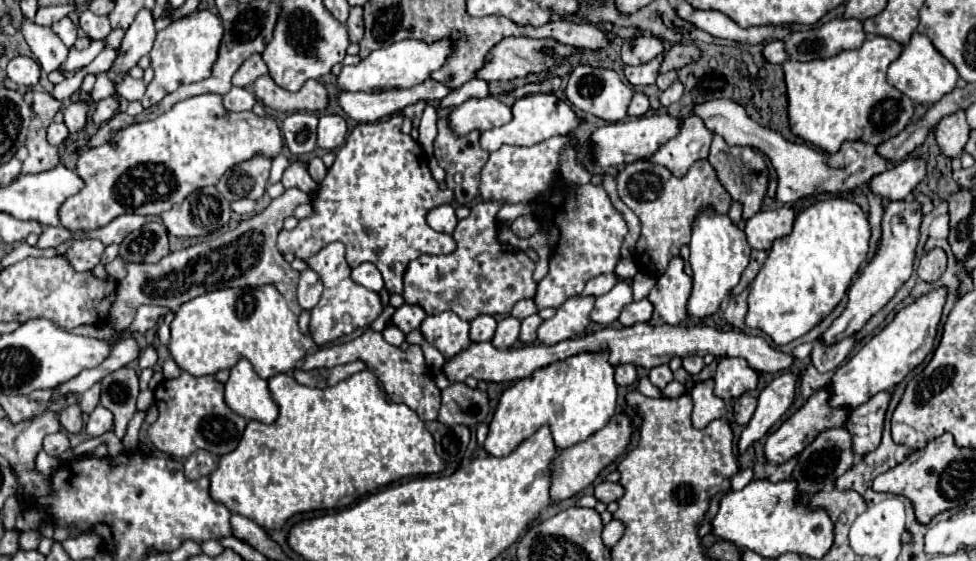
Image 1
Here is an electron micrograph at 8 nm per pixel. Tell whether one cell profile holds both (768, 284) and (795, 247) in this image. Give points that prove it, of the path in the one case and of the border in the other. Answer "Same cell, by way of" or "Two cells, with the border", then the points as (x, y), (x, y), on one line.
Same cell, by way of (790, 268)

